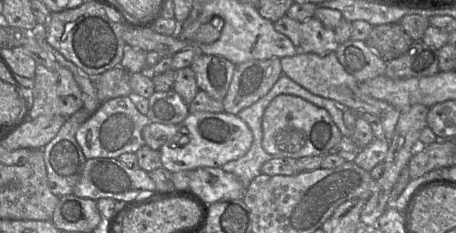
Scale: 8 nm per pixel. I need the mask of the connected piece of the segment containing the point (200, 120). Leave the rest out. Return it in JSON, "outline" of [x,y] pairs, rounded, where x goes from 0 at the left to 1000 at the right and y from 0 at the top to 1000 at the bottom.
{"outline":[[[461,481],[417,485],[393,536],[382,592],[351,635],[355,721],[375,742],[412,738],[434,721],[485,721],[535,670],[553,622],[555,579],[522,494]]]}

